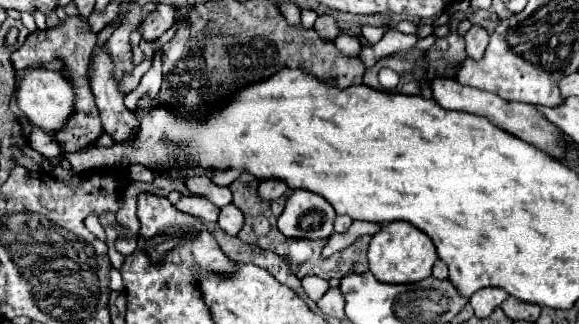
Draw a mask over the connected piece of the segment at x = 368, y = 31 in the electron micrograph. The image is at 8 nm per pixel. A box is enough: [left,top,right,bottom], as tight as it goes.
[361,24,384,45]

